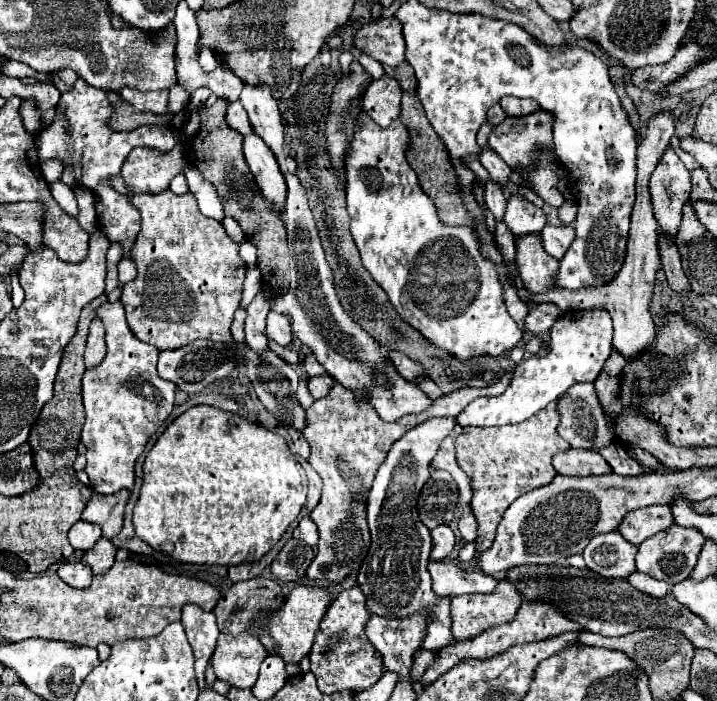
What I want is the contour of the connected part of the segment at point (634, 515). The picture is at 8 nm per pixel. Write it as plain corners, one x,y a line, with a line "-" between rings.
646,506
646,508
638,508
634,512
628,512
628,516
624,516
618,532
632,542
634,546
640,546
646,538
668,530
674,524
674,516
670,506

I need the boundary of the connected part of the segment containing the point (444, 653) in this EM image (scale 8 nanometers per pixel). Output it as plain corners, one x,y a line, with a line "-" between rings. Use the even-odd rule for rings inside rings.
536,602
536,604
522,604
518,614
514,616
512,622
494,626
490,630
484,630
480,636
474,636
474,640
460,640
450,644
448,648
442,648
436,652
434,662
426,668
424,676
422,676
422,684
432,684
434,680
438,680
444,672
448,672
452,666
456,666
458,662
466,662
466,660
486,660
498,654
504,654
508,648
516,646
516,644
530,644
530,642
538,642
538,640
546,640
552,636
558,636
562,632
580,632
580,624
564,618
552,604
544,604
544,602

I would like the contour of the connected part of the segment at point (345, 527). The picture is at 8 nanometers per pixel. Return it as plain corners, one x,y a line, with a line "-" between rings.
506,374
498,382
492,382
484,388
460,388
448,396
434,400
432,406
424,412
416,416
406,416
396,422
384,422
366,400
358,402
360,392
354,392
338,382
332,386
328,396
314,400
314,404
306,410
306,426
302,430
302,436
308,440
312,450
308,464
322,478
320,502
310,512
312,522
318,526
320,542
318,554
310,564
306,576
310,580
340,582
360,568
370,548
370,530
366,524
368,492
372,488
378,466
384,462
390,446
396,440
400,440
408,430
426,422
428,418
458,416
466,408
466,404
478,396
502,394
504,388
508,388
508,378
512,378
512,374

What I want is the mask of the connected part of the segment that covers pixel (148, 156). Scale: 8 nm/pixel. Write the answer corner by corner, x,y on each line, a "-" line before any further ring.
178,144
172,152
162,154
150,148
134,148
124,162
122,176
134,194
162,192
170,180
186,168
186,148

